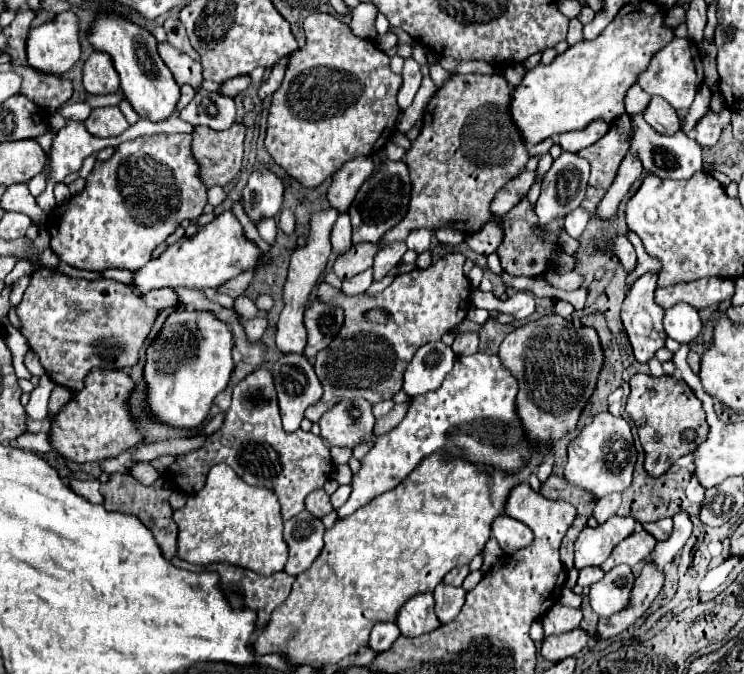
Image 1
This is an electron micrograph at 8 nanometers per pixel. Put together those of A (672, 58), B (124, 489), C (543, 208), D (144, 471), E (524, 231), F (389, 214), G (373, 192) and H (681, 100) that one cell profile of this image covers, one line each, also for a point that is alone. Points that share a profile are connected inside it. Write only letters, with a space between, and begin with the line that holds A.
A H
B
C
D
E
F G

